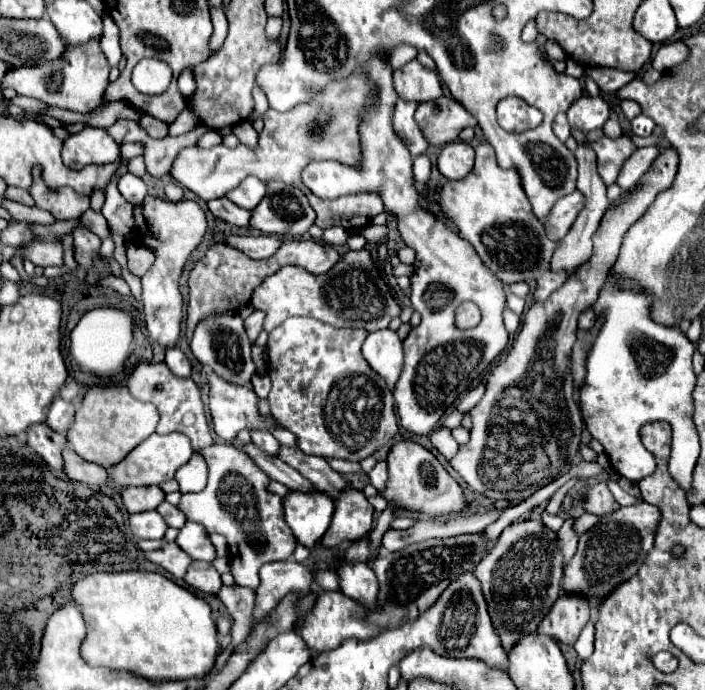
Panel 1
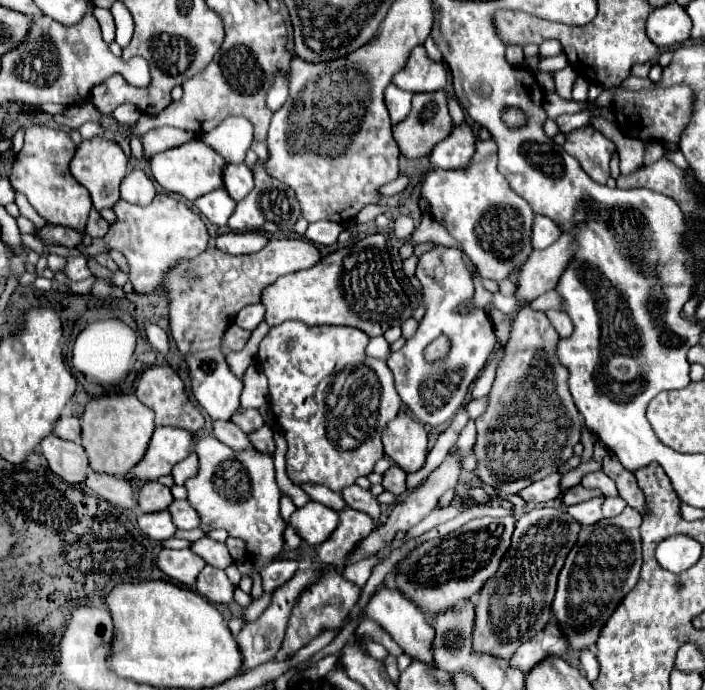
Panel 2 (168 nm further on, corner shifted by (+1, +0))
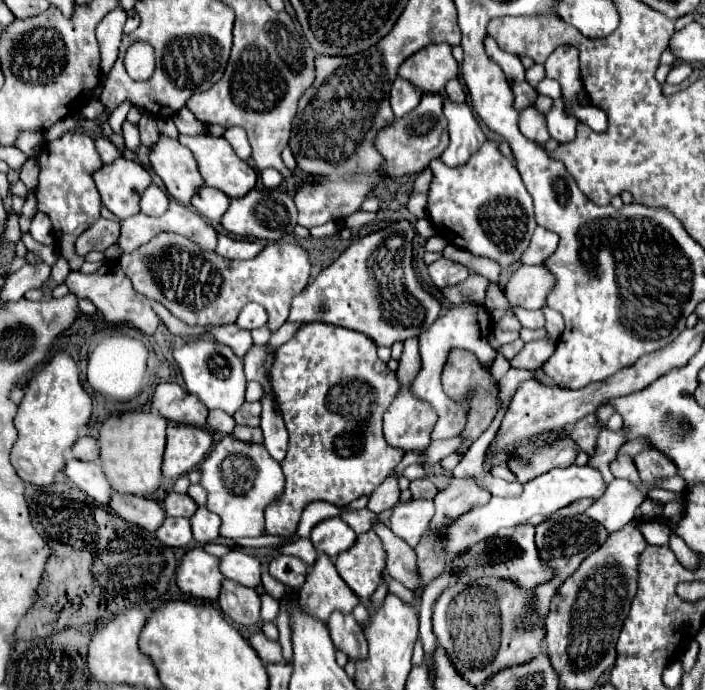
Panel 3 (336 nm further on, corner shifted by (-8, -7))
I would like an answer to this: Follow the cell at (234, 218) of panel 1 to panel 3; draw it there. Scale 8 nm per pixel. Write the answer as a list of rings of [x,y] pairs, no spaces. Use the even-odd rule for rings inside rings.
[[[201,186],[197,190],[197,194],[191,198],[191,204],[209,222],[219,222],[221,216],[225,214],[225,208],[229,206],[229,198],[221,190],[217,190],[217,188]]]

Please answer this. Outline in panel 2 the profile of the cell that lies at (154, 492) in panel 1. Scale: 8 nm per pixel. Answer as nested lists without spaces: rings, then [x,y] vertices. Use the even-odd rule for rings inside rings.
[[[158,481],[146,483],[138,493],[138,509],[142,513],[164,511],[172,503],[172,493],[168,487],[160,485]]]

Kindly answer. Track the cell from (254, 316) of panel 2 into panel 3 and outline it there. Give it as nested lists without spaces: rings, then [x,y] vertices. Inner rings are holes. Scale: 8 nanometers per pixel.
[[[249,302],[249,304],[243,306],[243,310],[237,318],[237,324],[245,330],[255,330],[255,328],[267,324],[267,310],[261,304]]]

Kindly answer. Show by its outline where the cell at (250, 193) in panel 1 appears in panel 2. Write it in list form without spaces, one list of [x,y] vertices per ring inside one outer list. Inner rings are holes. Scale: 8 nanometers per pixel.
[[[246,165],[228,167],[228,169],[224,171],[224,185],[226,185],[228,195],[230,195],[234,201],[242,201],[242,199],[252,191],[252,185],[254,185],[252,171],[250,171]]]

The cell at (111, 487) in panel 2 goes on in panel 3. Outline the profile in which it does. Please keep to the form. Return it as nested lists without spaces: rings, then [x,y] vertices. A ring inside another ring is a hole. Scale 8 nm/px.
[[[115,492],[109,506],[121,518],[125,518],[137,526],[143,526],[149,532],[155,532],[165,520],[163,506],[151,498],[145,498],[145,496],[121,496]]]

